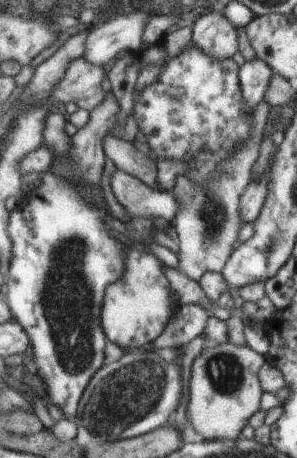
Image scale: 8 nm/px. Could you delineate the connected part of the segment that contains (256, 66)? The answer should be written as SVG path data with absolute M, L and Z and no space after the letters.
M259 57L245 60L238 68L238 72L242 94L248 103L248 108L253 110L264 99L264 93L275 73L270 65Z

